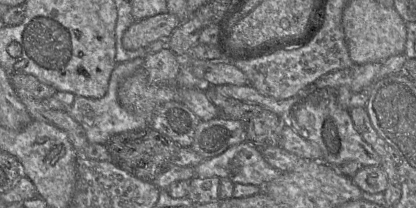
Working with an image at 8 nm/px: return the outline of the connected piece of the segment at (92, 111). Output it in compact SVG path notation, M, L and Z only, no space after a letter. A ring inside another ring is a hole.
M143 57L133 60L117 63L111 73L107 93L98 99L77 96L71 106L65 105L65 111L76 120L85 130L89 143L105 144L108 139L119 133L144 128L147 125L147 119L127 112L118 101L118 88L123 80L133 75L144 63Z

